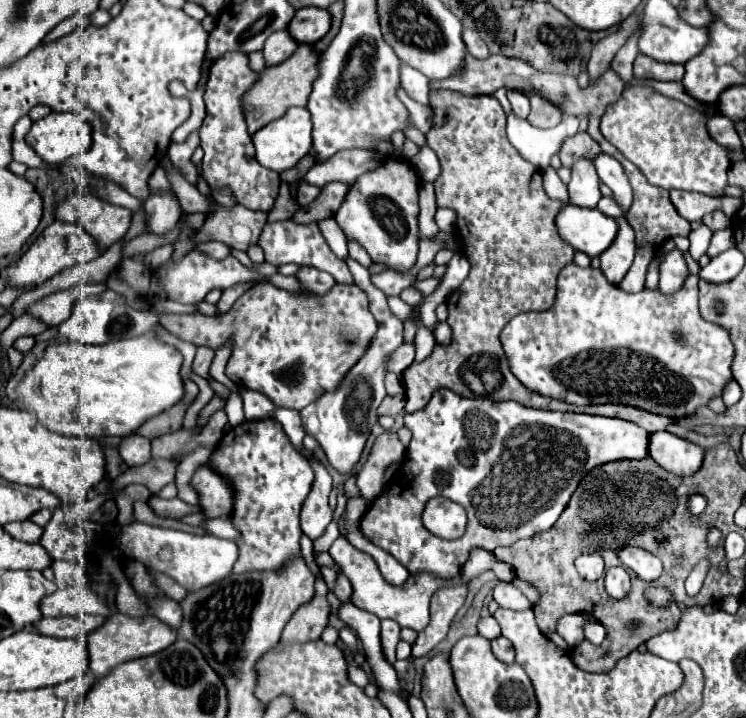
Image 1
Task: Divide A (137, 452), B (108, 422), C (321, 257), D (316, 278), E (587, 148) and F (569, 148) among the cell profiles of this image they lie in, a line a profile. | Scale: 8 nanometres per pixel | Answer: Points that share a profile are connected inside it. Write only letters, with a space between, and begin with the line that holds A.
A
B
C
D
E F

